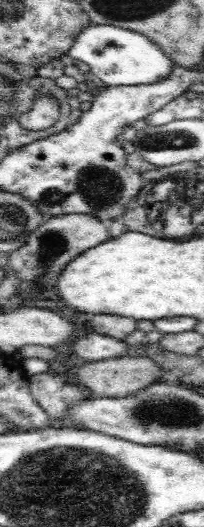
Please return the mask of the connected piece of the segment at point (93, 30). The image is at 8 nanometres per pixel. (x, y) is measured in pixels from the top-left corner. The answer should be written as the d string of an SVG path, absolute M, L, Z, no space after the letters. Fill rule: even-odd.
M110 24L88 26L75 39L68 54L86 63L106 87L150 86L168 80L177 66L175 60L148 36L126 28L114 28Z

